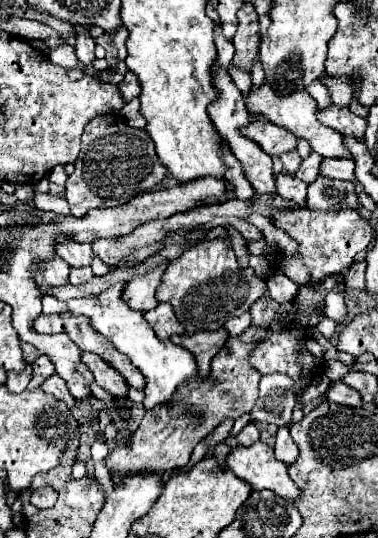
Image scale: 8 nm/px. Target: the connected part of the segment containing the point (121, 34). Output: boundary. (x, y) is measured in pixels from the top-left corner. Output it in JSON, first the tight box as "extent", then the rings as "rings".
{"extent":[113,26,127,60],"rings":[[[119,26],[115,30],[115,34],[113,34],[113,42],[115,42],[117,50],[119,50],[119,60],[125,58],[125,40],[127,40],[127,28],[125,26]]]}

